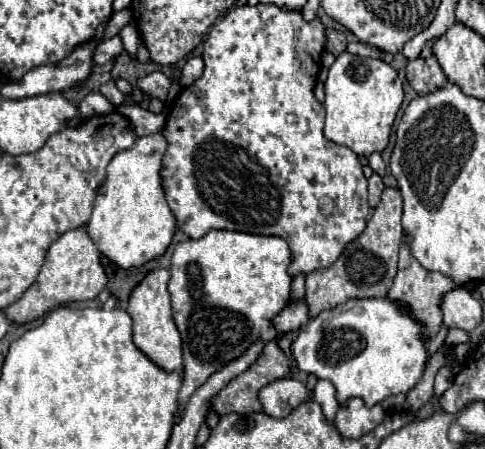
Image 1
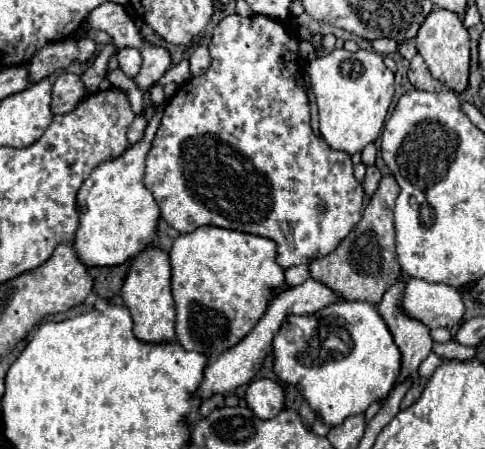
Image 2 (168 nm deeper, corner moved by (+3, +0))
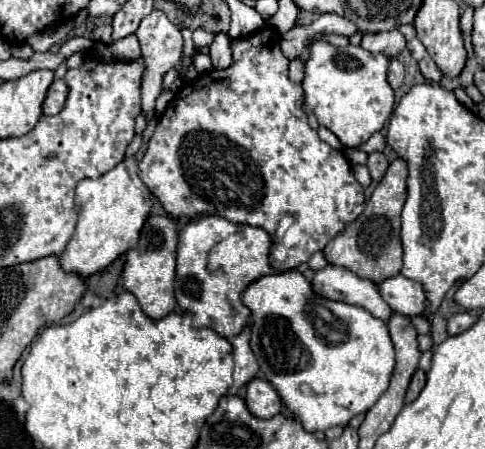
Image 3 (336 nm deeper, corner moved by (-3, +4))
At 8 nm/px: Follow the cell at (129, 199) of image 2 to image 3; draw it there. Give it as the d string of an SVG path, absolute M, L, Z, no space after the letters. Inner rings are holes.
M136 158L122 160L100 178L80 180L76 186L74 202L78 208L78 224L72 240L60 254L60 266L64 272L76 272L82 278L104 270L120 254L132 250L138 244L140 230L152 208L150 190L138 176Z

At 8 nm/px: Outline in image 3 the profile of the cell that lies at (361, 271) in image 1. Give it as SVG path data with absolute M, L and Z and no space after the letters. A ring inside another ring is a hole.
M402 158L390 162L384 178L378 182L370 200L366 202L364 212L334 238L324 248L326 260L336 266L344 266L358 274L360 278L368 278L372 282L382 282L390 276L400 274L402 270L402 242L400 242L400 212L406 202L406 180L408 180L408 164Z

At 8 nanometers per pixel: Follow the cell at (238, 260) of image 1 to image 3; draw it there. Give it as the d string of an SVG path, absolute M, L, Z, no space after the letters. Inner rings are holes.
M202 216L198 220L188 222L182 230L180 230L180 240L178 240L178 250L176 250L176 278L174 278L174 292L176 292L176 302L178 306L192 314L196 326L206 326L212 328L214 332L218 332L224 338L232 338L236 336L250 320L250 310L242 304L240 294L242 290L252 284L254 280L258 280L264 274L272 274L278 272L270 266L270 248L272 248L272 240L270 234L262 228L254 228L254 226L240 226L240 224L232 224L230 220L222 218L222 216Z

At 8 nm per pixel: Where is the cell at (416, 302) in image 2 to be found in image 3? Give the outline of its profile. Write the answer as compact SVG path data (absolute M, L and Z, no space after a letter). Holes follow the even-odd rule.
M402 274L386 278L378 284L378 290L382 298L388 302L388 306L404 316L420 316L424 312L424 288L420 282L410 280Z

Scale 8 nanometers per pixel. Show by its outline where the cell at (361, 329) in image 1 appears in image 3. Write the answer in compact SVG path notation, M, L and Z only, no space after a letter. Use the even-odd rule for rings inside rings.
M286 270L286 272L278 272L278 274L266 274L260 276L258 280L254 280L244 292L242 292L242 304L250 310L250 348L258 360L258 366L262 370L262 374L266 376L266 380L276 388L276 392L280 394L280 398L284 400L286 408L294 414L294 418L306 428L306 432L316 432L316 430L328 430L334 426L346 426L350 422L350 418L368 412L378 396L382 396L382 392L386 392L392 370L394 370L394 346L386 328L386 322L374 318L368 310L364 310L362 306L350 306L346 302L334 302L334 300L326 300L324 296L318 296L312 290L312 282L308 278L304 278L302 272L298 270Z

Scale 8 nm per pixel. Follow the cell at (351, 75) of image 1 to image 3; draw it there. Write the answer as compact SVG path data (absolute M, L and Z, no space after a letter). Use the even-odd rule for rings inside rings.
M322 38L310 44L310 56L304 62L304 100L302 108L312 112L320 126L326 126L338 136L344 146L360 146L374 132L382 130L394 108L394 90L386 80L388 58L372 54L362 46L332 46Z

